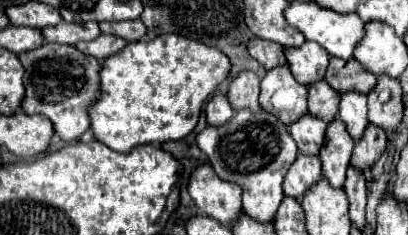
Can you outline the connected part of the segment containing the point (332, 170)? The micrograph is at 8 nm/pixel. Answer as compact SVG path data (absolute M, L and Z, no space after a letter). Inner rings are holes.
M334 119L326 129L326 141L320 151L322 175L330 181L332 187L338 189L344 187L352 149L354 149L354 139L346 133L344 123L340 119Z

